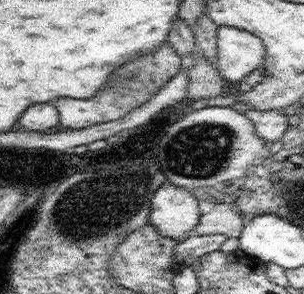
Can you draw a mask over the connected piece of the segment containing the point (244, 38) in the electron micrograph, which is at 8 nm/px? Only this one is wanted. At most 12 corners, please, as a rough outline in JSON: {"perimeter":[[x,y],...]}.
{"perimeter":[[221,25],[219,72],[241,82],[264,67],[266,46],[249,31]]}

